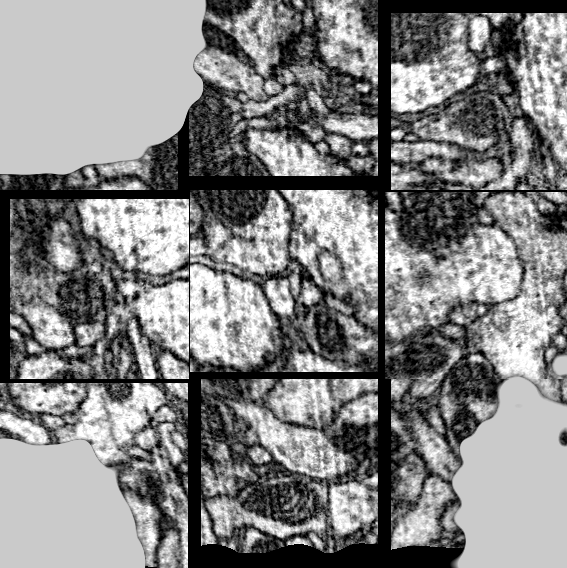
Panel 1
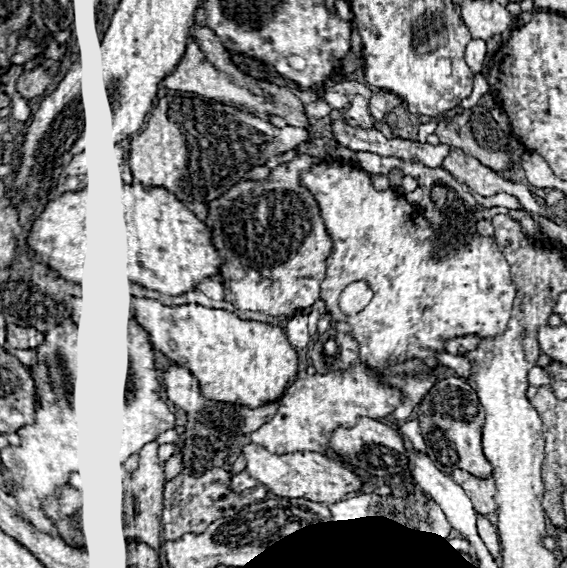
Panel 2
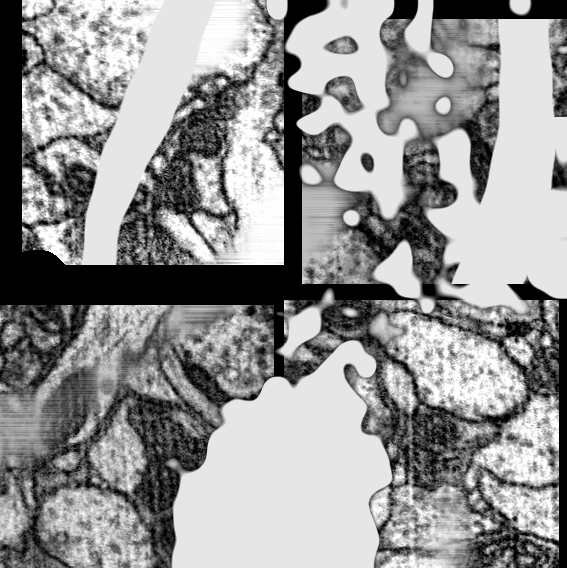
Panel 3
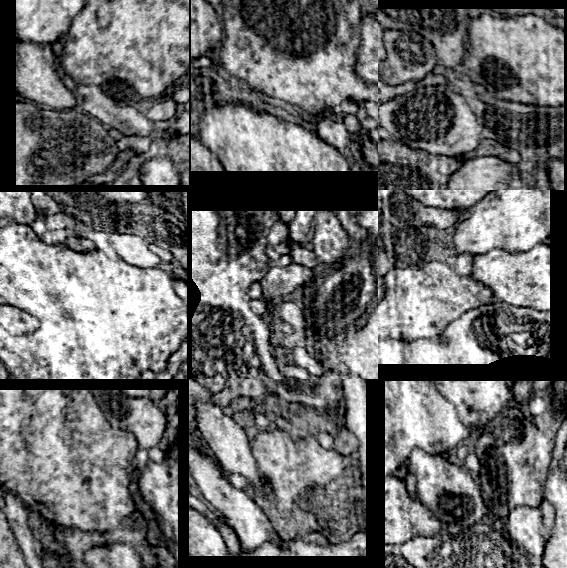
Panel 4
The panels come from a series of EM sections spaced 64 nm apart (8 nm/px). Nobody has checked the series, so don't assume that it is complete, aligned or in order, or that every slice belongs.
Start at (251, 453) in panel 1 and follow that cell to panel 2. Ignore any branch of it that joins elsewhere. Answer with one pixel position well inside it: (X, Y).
(242, 482)

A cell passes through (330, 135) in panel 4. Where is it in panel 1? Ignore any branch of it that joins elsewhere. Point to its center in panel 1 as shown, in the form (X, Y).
(279, 296)

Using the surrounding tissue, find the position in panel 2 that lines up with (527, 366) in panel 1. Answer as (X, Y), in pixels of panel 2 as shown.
(511, 398)

